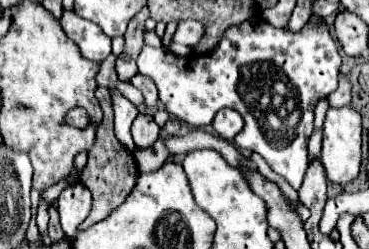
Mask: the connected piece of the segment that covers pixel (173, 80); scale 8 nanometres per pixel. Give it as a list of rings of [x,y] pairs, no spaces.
[[[255,17],[251,21],[243,21],[239,25],[229,27],[223,33],[217,49],[209,51],[207,55],[201,55],[201,59],[179,61],[177,55],[167,53],[163,47],[145,45],[137,59],[137,67],[139,73],[155,81],[159,89],[159,99],[165,105],[167,113],[175,115],[177,119],[193,127],[209,125],[216,113],[224,107],[239,111],[245,121],[245,127],[235,137],[237,147],[247,151],[257,151],[275,173],[279,173],[295,189],[299,189],[309,163],[307,141],[313,133],[313,111],[319,99],[327,97],[337,89],[341,55],[339,55],[339,47],[329,35],[327,25],[321,27],[305,25],[301,31],[287,31],[287,29],[275,29],[273,25]]]

